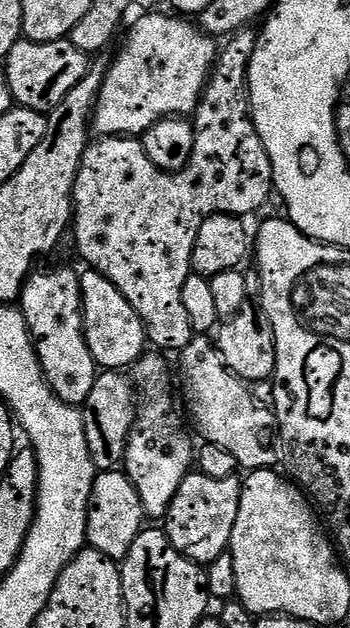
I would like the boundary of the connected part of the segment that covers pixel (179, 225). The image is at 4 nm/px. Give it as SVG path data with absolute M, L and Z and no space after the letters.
M255 31L238 32L225 43L228 44L225 48L223 45L219 49L216 64L208 77L208 87L194 113L194 154L182 171L173 174L154 166L146 154L143 139L134 136L105 136L89 143L82 154L72 195L76 248L89 269L100 272L118 286L126 302L134 306L138 318L144 323L148 344L164 354L180 353L194 335L190 313L182 302L182 286L186 278L193 275L194 238L198 238L202 222L216 212L259 213L261 206L274 195L270 158L266 146L262 146L262 138L258 138L258 130L252 121L252 105L248 103L248 67L256 38Z

